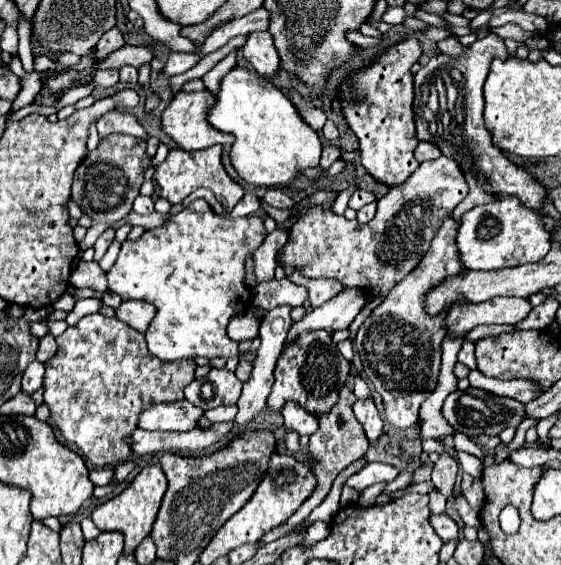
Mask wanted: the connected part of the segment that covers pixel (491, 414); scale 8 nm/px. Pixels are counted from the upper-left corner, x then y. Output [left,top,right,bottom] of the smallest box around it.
[443,390,525,438]

